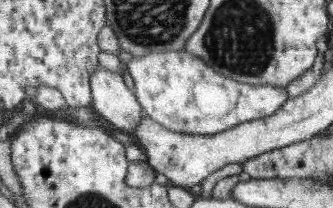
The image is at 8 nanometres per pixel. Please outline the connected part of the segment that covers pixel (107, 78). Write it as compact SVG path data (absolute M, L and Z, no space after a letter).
M99 66L92 74L92 93L94 102L91 104L96 112L101 115L108 126L117 128L120 132L135 131L145 116L144 108L136 97L135 91L128 87L122 72L111 72Z

